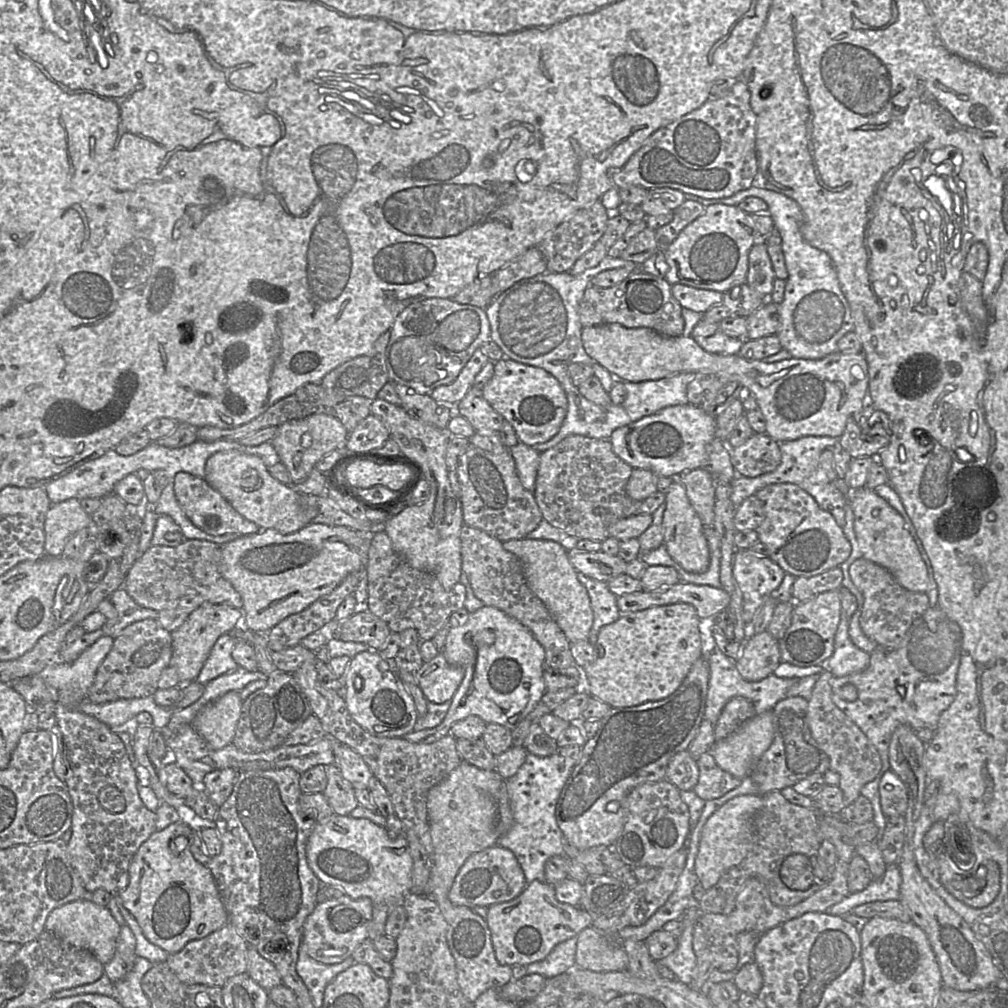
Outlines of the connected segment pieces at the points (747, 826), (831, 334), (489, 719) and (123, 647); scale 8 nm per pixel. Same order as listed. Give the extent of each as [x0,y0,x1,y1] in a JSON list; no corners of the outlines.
[[695,795,762,890],[707,186,854,360],[402,606,546,743],[87,619,172,703]]

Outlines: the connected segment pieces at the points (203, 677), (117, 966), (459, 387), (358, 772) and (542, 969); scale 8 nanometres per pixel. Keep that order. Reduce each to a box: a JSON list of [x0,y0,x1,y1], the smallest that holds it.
[[196,633,239,685],[104,925,136,983],[430,348,490,403],[334,742,373,789],[526,936,577,979]]

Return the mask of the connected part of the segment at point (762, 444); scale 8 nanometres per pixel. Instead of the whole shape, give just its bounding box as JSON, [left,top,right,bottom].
[729,433,782,478]

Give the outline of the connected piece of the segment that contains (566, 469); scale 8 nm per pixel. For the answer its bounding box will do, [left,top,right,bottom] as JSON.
[534,435,665,542]

